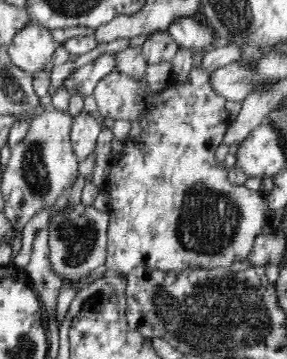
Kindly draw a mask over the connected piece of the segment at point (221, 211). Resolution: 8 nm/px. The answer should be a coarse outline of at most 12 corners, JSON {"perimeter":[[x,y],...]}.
{"perimeter":[[113,70],[131,123],[107,191],[106,271],[227,269],[267,218],[217,147],[210,73],[155,96]]}

